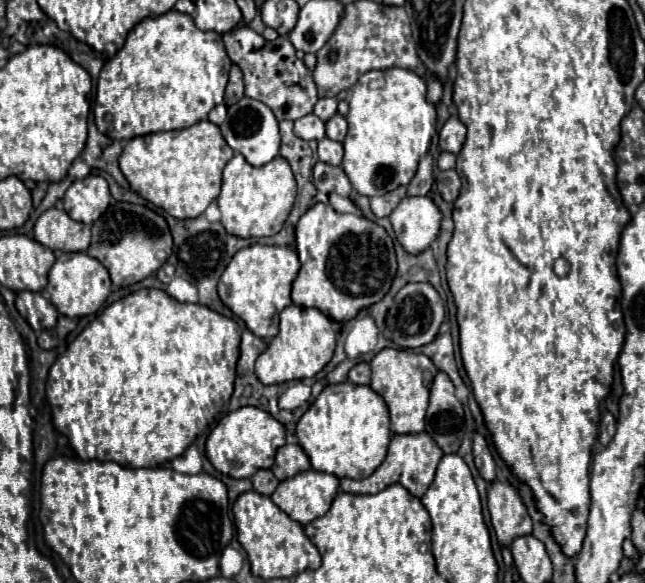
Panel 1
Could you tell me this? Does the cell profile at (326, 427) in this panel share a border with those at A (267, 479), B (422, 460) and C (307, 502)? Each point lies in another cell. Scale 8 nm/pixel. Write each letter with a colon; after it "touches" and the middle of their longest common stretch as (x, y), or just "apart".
A: apart
B: touches (375, 469)
C: touches (327, 472)

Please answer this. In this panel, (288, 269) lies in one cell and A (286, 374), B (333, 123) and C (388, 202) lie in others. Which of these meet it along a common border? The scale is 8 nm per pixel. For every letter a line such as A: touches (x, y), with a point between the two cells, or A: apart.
A: touches (279, 322)
B: apart
C: apart

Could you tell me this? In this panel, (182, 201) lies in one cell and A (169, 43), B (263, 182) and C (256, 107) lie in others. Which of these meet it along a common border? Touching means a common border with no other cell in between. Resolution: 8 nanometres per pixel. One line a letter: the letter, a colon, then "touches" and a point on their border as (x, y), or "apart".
A: touches (165, 130)
B: touches (221, 176)
C: touches (225, 139)

